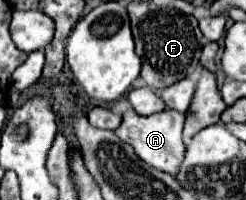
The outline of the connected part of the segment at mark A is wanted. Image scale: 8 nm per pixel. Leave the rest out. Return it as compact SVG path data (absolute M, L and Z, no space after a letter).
M129 108L123 112L123 122L115 130L115 134L119 136L119 140L131 144L135 148L135 154L143 162L147 162L149 166L153 166L157 170L173 174L179 170L179 164L183 162L183 152L185 152L185 146L181 140L183 120L185 120L185 116L181 112L169 110L169 108L159 114L151 114L151 116L141 116L133 108Z

